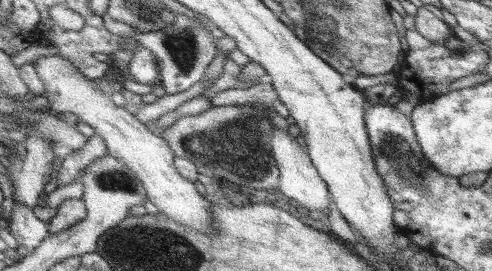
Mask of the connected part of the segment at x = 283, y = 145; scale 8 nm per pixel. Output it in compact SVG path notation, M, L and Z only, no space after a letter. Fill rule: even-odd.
M272 128L272 134L270 134L270 140L268 140L268 142L270 142L270 154L272 154L274 162L276 162L278 172L280 172L276 192L282 192L282 194L286 196L286 200L298 202L302 210L308 210L308 212L314 212L314 210L326 212L328 200L330 200L328 186L326 186L326 182L318 176L318 172L316 172L316 168L312 166L308 154L296 144L296 138L292 138L286 130Z

